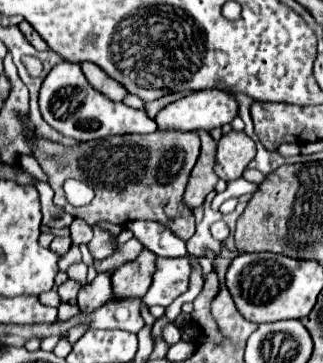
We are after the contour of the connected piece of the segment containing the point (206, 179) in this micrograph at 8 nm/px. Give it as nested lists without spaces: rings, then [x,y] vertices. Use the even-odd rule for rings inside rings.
[[[198,131],[202,139],[202,153],[198,157],[196,167],[192,169],[190,181],[184,191],[184,203],[190,209],[196,209],[204,203],[206,195],[214,191],[218,177],[214,173],[214,161],[216,161],[216,141],[210,137],[208,131]]]

